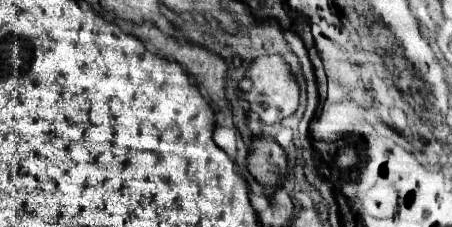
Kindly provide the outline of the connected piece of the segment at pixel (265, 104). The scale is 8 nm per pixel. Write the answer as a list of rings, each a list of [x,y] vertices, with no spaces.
[[[264,55],[254,59],[246,75],[252,79],[252,89],[244,95],[244,99],[248,101],[250,111],[256,111],[260,115],[262,123],[274,125],[296,113],[300,99],[300,85],[296,73],[280,55]]]

